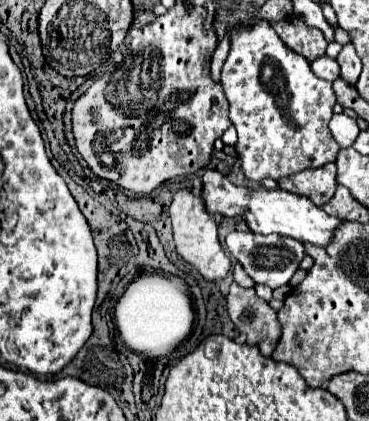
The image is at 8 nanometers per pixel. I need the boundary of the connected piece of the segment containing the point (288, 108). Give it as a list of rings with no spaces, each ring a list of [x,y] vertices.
[[[257,19],[251,25],[233,25],[227,29],[227,35],[231,35],[231,47],[221,69],[221,87],[227,95],[231,121],[239,135],[235,149],[245,177],[251,181],[263,181],[265,177],[279,181],[281,177],[289,177],[303,169],[335,161],[341,147],[331,137],[327,127],[333,117],[333,105],[337,103],[333,83],[321,81],[313,75],[309,61],[289,49],[267,19]]]

